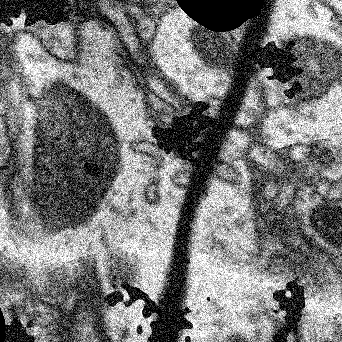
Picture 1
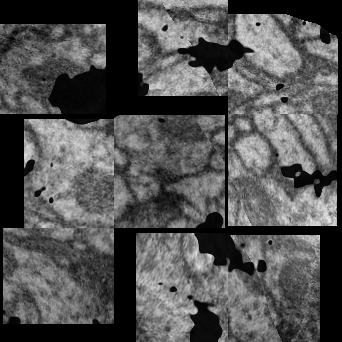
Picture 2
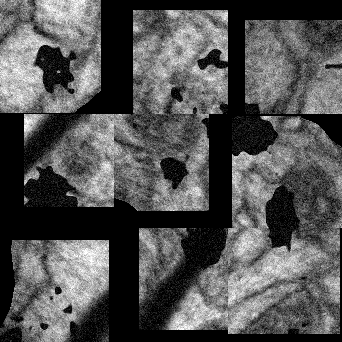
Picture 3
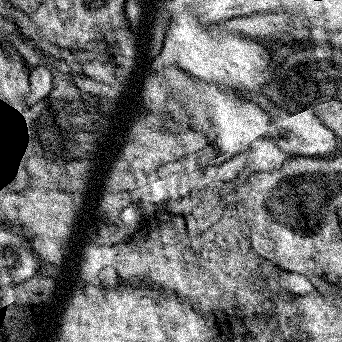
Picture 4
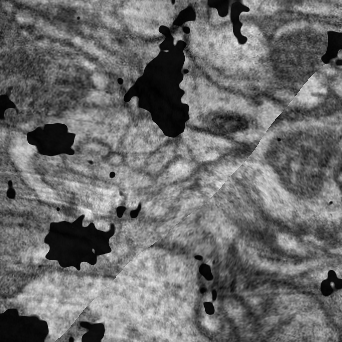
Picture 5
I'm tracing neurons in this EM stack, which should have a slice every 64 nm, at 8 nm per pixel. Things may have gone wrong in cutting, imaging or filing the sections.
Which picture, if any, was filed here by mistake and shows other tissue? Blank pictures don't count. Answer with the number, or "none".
1

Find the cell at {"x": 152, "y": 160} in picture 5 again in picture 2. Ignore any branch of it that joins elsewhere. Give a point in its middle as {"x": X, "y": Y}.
{"x": 210, "y": 120}

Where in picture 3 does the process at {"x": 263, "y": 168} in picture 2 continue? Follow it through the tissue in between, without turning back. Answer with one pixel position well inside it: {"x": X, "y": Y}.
{"x": 249, "y": 243}

